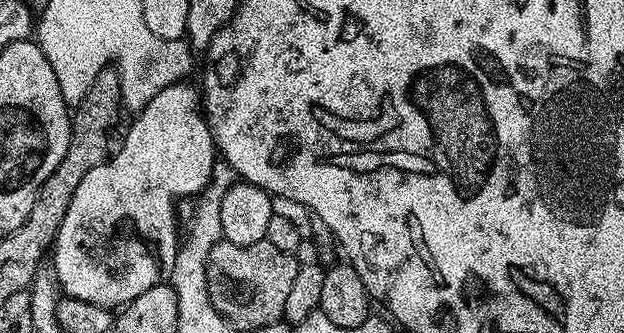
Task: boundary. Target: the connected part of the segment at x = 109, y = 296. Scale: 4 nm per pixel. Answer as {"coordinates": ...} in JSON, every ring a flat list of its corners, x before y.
{"coordinates":[[188,84,167,85,162,91,155,93,150,99,150,103,146,103,146,107,135,114,136,122,129,127,128,134,125,135,124,142,120,145,120,150,117,153,115,150,108,160,98,167,86,171,86,175,82,175,82,183,76,185,74,195,66,207,66,215,60,224,60,230,56,236,56,244,50,253,53,265,51,268,54,270,56,284,67,296,105,307,123,307,128,302,138,299,138,295,142,295,142,291,150,291,150,287,161,284,162,278,171,278,178,248,178,233,176,237,176,200,179,197,192,199,203,193,213,180,212,168,215,167,216,161,218,162,216,141,212,137,207,119,204,118,201,94,198,92,197,86,195,89,194,86]]}

